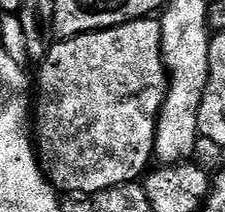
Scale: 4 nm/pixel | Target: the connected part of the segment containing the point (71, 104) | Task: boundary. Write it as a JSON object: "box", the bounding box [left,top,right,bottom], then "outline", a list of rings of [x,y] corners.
{"box":[33,19,167,194],"outline":[[[158,19],[128,20],[116,28],[60,39],[41,63],[39,97],[33,100],[33,140],[52,185],[60,193],[67,192],[63,194],[90,194],[138,181],[153,160],[155,123],[167,93]]]}

